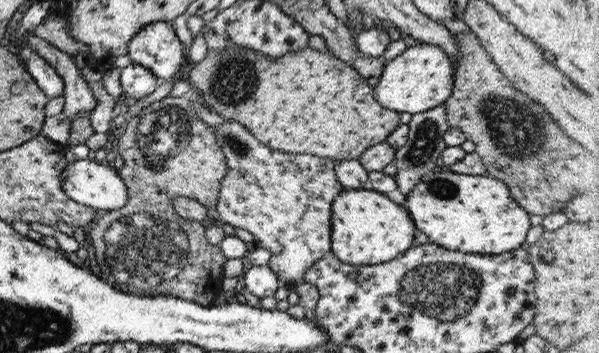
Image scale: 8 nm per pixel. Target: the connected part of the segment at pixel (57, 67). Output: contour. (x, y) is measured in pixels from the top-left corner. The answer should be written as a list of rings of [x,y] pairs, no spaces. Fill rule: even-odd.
[[[33,34],[23,37],[23,42],[34,49],[63,81],[64,105],[62,113],[68,121],[88,115],[95,108],[95,96],[82,79],[71,55],[57,50],[49,41]]]

